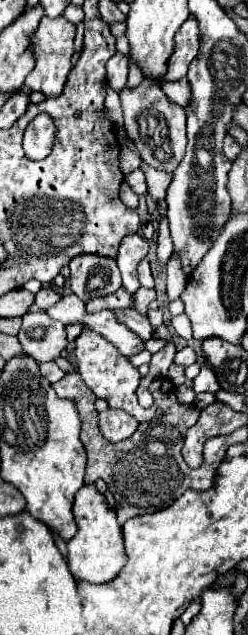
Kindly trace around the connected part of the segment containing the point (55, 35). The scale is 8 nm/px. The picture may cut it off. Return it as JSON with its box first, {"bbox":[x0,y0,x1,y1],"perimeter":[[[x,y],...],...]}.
{"bbox":[24,16,76,96],"perimeter":[[[64,16],[58,18],[42,18],[36,32],[30,38],[32,44],[32,52],[36,58],[36,66],[34,70],[26,76],[24,80],[24,88],[28,90],[40,90],[46,96],[58,96],[66,84],[66,76],[70,72],[70,58],[74,52],[74,32],[76,26],[70,24]]]}

